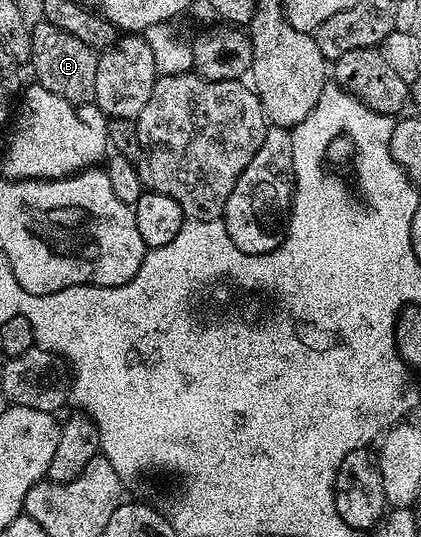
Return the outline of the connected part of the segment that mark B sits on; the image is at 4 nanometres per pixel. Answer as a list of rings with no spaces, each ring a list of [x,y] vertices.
[[[40,19],[32,25],[32,56],[30,66],[36,72],[35,80],[46,91],[62,95],[72,105],[91,105],[95,102],[95,84],[99,56],[97,50],[82,39],[74,39],[70,31],[62,31],[49,21]]]

